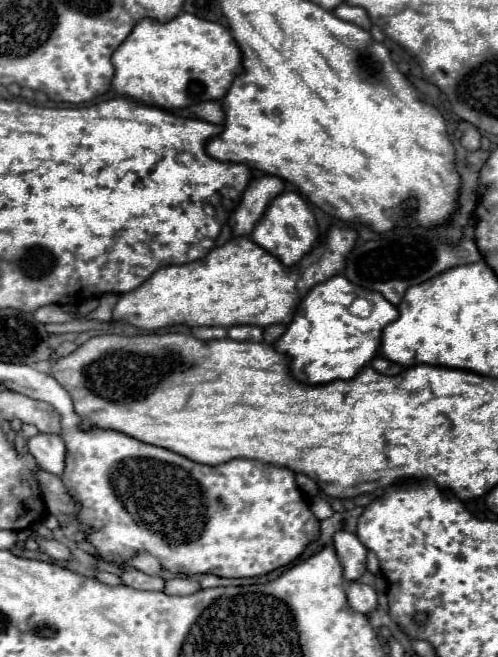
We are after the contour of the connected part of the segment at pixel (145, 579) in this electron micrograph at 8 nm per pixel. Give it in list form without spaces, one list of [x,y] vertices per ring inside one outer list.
[[[124,569],[122,573],[122,581],[128,585],[128,587],[134,587],[134,589],[144,589],[144,591],[162,591],[164,589],[164,579],[162,577],[150,577],[142,571],[136,571],[136,569]]]

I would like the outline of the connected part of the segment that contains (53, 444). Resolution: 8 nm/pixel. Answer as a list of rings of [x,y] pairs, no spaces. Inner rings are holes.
[[[38,433],[28,439],[28,451],[36,457],[36,461],[40,463],[40,467],[44,471],[62,475],[66,447],[64,447],[64,441],[60,435]]]

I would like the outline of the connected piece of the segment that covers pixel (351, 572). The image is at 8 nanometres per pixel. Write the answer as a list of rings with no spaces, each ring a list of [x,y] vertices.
[[[336,531],[334,533],[334,547],[338,553],[338,559],[344,569],[346,581],[356,581],[366,571],[366,553],[368,549],[360,543],[356,533],[350,531]]]

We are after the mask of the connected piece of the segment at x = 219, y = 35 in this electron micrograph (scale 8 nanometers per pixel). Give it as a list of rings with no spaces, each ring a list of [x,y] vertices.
[[[180,13],[166,23],[156,19],[142,19],[128,35],[128,39],[114,51],[112,63],[116,69],[112,89],[116,95],[162,109],[182,109],[202,101],[220,101],[228,93],[234,77],[244,73],[242,51],[230,31],[220,23],[206,21],[190,13]]]

